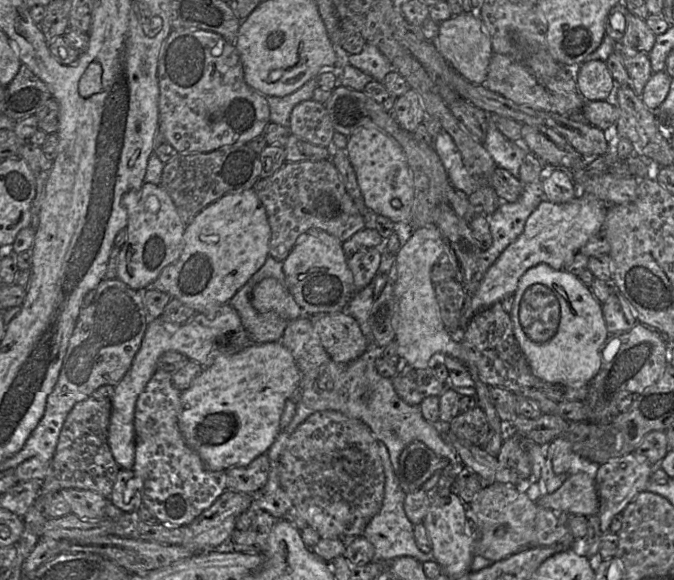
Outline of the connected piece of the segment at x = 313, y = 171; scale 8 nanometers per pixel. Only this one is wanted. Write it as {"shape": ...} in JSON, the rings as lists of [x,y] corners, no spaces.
{"shape":[[[331,159],[320,161],[286,162],[270,177],[259,178],[252,187],[266,209],[271,228],[269,255],[278,261],[283,261],[300,237],[310,229],[323,230],[340,242],[345,242],[356,232],[367,227],[367,220],[359,212],[348,194],[340,174]]]}

